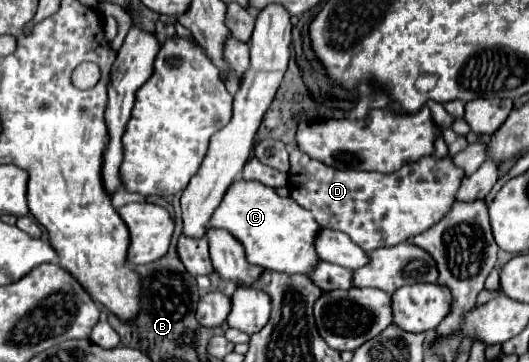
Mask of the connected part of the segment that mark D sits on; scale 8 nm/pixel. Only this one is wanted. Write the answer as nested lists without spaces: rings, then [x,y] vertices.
[[[294,149],[290,153],[288,191],[298,205],[314,213],[314,219],[322,227],[346,233],[356,245],[370,253],[380,247],[404,243],[446,217],[456,201],[462,179],[464,171],[452,161],[450,153],[442,159],[434,153],[424,155],[394,173],[366,173],[334,169]]]

